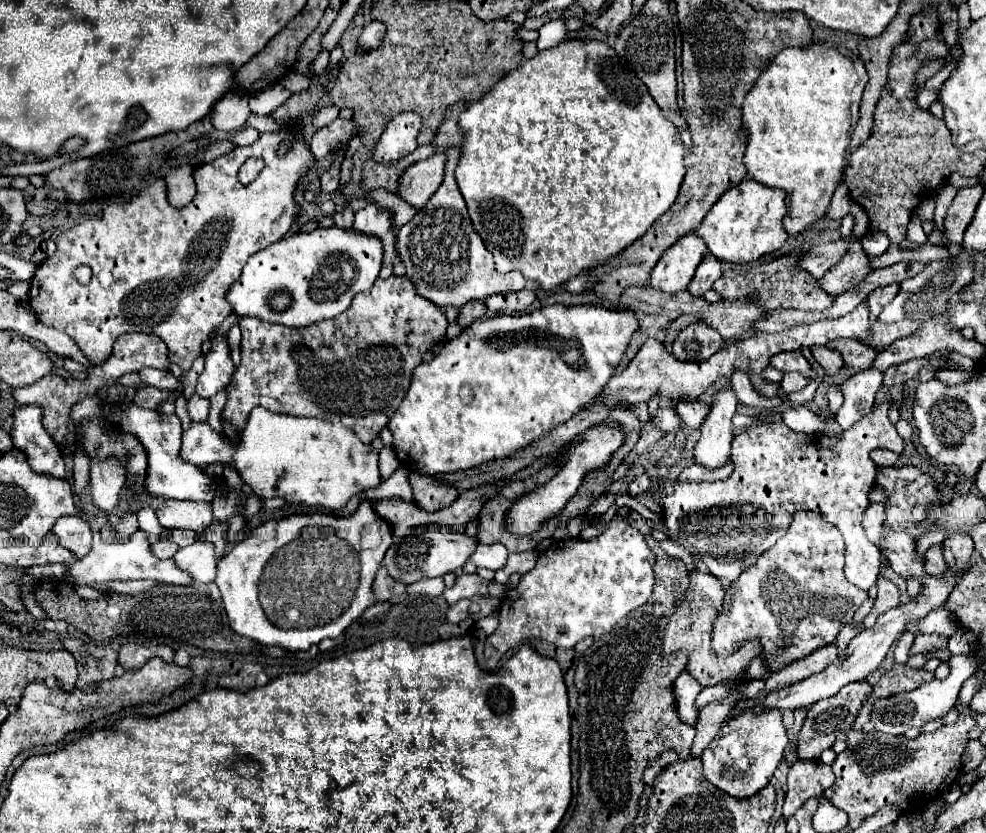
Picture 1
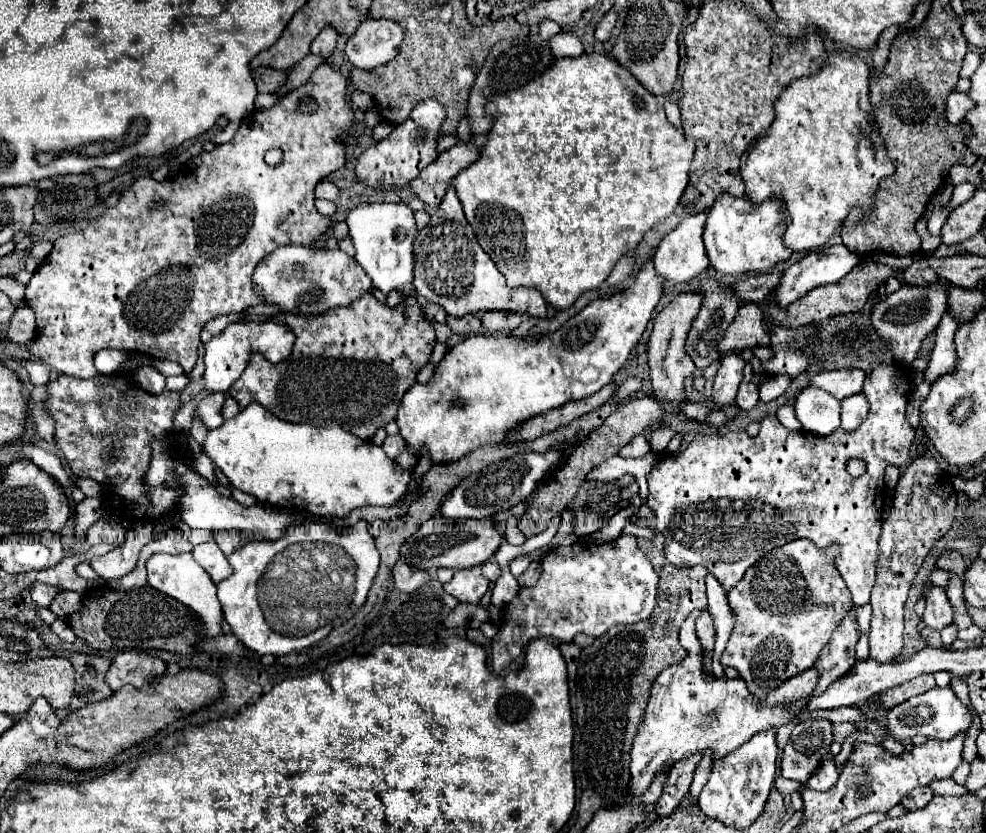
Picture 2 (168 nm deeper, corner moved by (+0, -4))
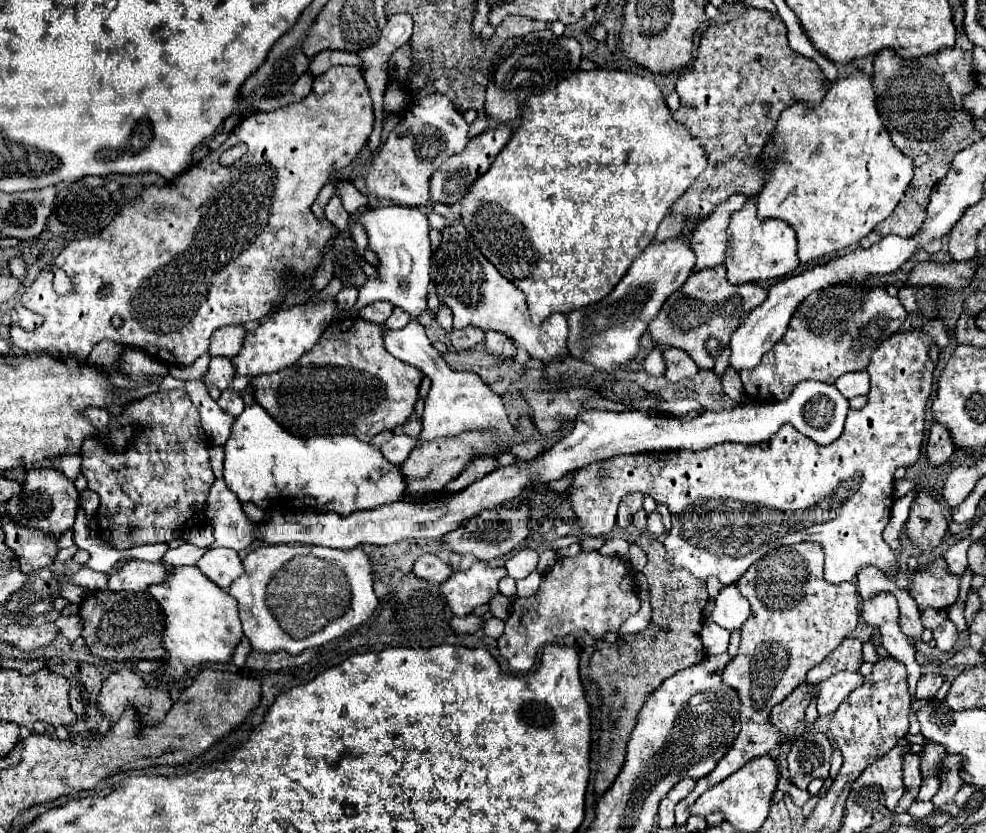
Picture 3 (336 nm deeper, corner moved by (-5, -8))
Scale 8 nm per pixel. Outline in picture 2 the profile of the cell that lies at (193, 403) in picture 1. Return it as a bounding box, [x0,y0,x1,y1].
[198,392,226,430]

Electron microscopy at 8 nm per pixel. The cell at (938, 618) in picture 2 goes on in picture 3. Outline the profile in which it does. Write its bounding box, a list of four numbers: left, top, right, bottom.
[933,618,959,652]

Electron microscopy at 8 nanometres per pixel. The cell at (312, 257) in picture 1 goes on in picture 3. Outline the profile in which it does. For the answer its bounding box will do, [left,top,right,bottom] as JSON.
[337,286,357,310]

